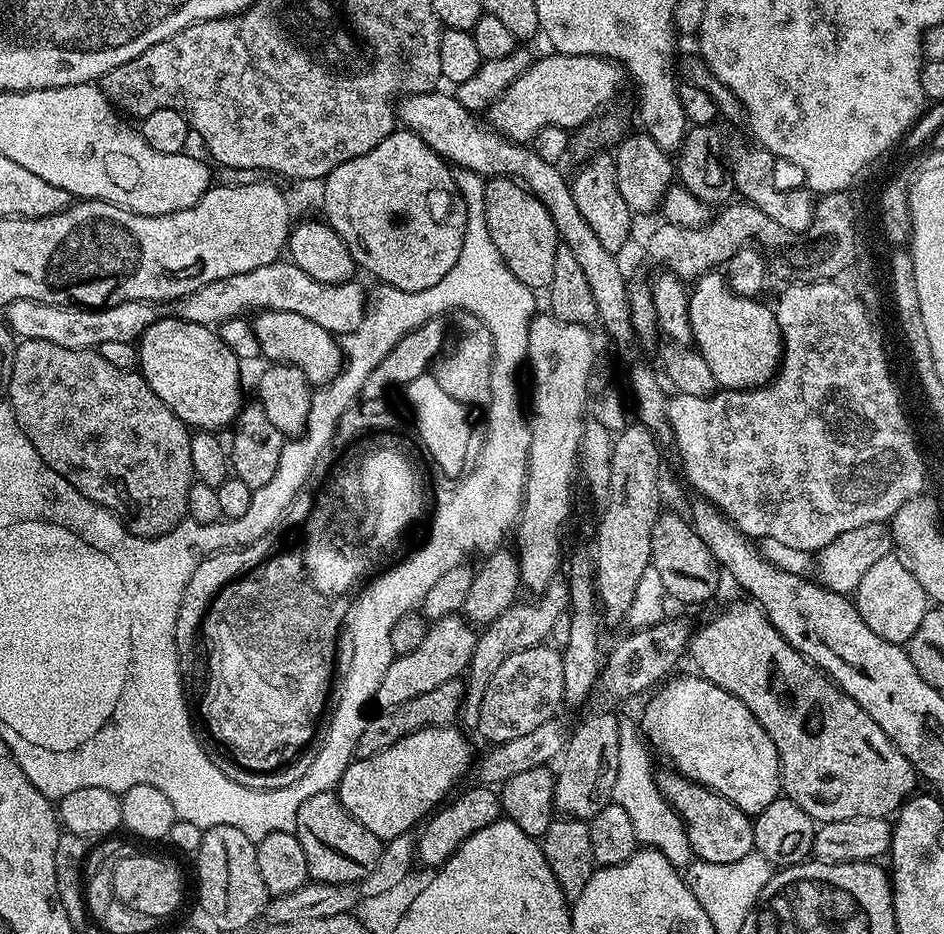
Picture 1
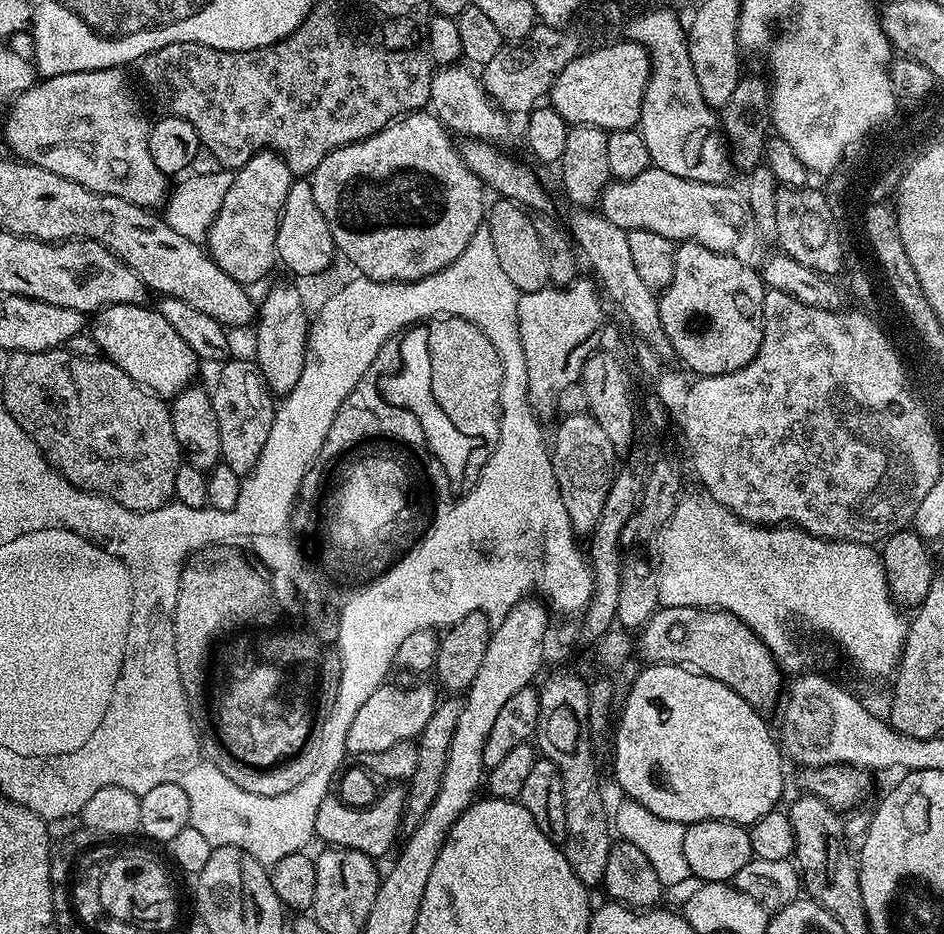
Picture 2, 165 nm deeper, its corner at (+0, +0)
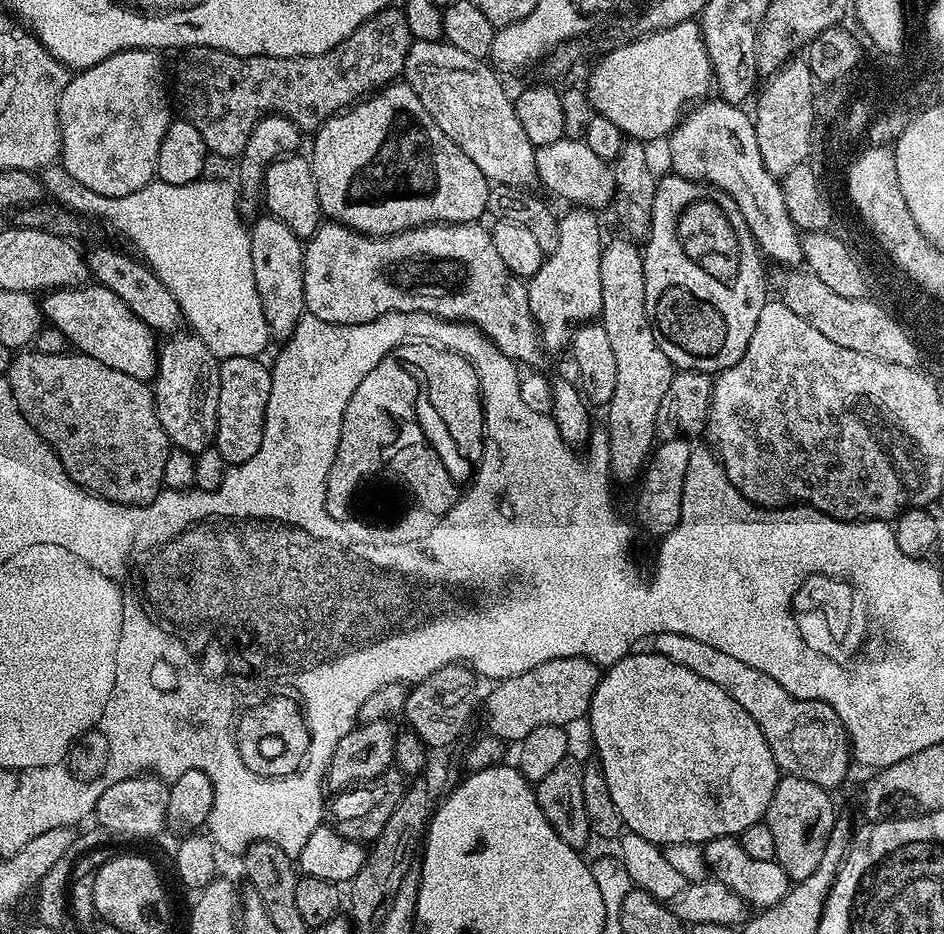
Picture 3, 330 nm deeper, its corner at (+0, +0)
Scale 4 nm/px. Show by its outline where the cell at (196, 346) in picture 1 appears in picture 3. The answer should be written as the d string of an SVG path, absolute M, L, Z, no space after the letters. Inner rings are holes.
M89 282L79 288L58 288L47 293L42 300L42 316L51 327L66 334L69 345L79 355L94 358L114 370L122 370L122 374L130 374L130 378L148 382L155 377L158 355L157 333L153 332L150 326L146 326L146 322L139 320L130 310L130 306L126 306L126 302L118 298L118 294L114 294L103 284Z

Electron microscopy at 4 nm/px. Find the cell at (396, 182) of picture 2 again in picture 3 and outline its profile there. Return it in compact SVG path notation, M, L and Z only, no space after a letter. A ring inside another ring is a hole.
M393 82L384 88L373 91L371 95L363 100L356 101L355 104L344 109L343 112L336 113L314 133L316 141L312 144L312 156L310 163L314 182L318 186L318 202L320 211L329 221L337 224L344 224L347 228L352 228L356 232L361 232L363 236L393 236L399 232L405 232L411 228L423 228L425 224L471 224L481 219L488 210L488 190L490 181L484 177L482 170L462 154L462 150L446 134L442 134L442 126L434 122L434 118L422 106L418 94L407 82Z

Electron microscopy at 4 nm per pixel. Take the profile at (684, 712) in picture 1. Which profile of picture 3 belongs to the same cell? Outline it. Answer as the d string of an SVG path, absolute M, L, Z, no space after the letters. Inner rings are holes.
M633 651L622 657L616 664L607 665L594 690L594 698L590 702L586 717L586 725L588 724L589 730L592 731L592 740L596 743L597 754L600 755L596 755L598 763L602 774L605 775L606 786L610 788L610 795L617 806L623 827L659 846L678 843L703 846L714 838L739 837L740 832L746 830L746 826L759 824L767 817L770 798L774 798L774 790L782 775L758 722L754 722L754 718L750 718L750 714L746 714L746 710L742 710L742 706L738 706L738 702L734 702L734 698L730 698L730 694L726 694L722 686L714 686L714 682L706 682L706 678L694 674L694 670L686 670L686 666L678 666L678 662L670 662L670 658L662 658L657 652L640 651Z

